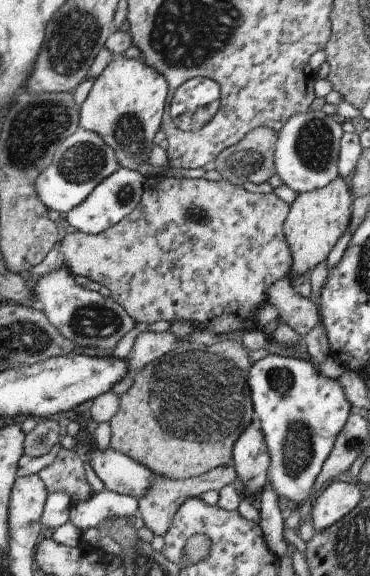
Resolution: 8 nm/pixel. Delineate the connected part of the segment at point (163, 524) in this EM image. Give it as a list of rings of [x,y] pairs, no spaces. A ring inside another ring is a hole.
[[[231,463],[210,469],[199,477],[164,479],[157,476],[157,480],[147,490],[147,493],[141,499],[137,500],[137,515],[143,520],[143,526],[146,526],[153,535],[163,537],[171,525],[174,512],[176,512],[178,505],[185,498],[200,495],[211,490],[219,491],[225,484],[237,483],[238,480],[238,475]]]

